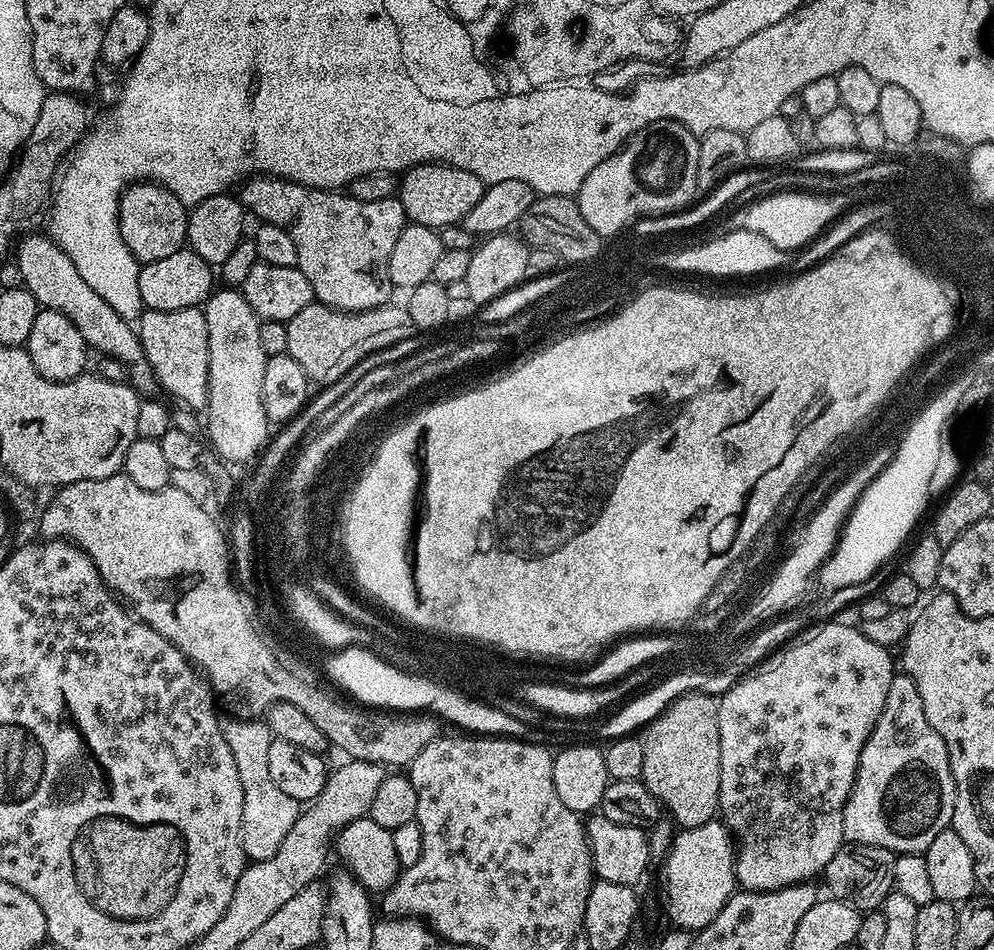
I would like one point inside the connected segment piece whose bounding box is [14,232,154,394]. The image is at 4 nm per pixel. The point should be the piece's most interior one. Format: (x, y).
(45, 269)

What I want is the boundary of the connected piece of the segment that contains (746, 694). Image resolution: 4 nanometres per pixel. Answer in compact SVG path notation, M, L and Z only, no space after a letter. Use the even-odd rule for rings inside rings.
M824 624L809 640L800 640L797 644L782 649L781 652L776 650L765 656L755 670L749 671L743 678L738 679L719 697L720 806L718 816L724 827L734 837L736 882L743 891L769 892L791 884L815 881L823 873L826 862L830 862L830 858L834 858L841 844L845 843L844 807L850 790L854 786L862 746L874 730L878 722L878 714L882 712L882 706L886 706L886 690L890 690L890 682L894 675L892 655L889 649L878 646L878 642L870 642L870 638L866 638L866 634L862 634L859 627L851 628L848 624Z

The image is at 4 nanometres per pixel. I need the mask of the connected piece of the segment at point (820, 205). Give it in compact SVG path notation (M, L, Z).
M776 190L736 210L730 224L733 229L757 231L780 248L799 250L809 245L853 207L854 201L848 196L851 195L844 190L836 190L831 194L817 194L811 190L803 192Z

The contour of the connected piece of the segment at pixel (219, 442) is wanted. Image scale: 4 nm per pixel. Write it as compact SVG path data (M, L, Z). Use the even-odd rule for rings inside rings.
M220 286L204 301L208 323L208 436L216 452L232 464L255 461L270 439L270 425L262 406L262 378L266 375L268 356L258 339L260 317L254 314L243 291Z

